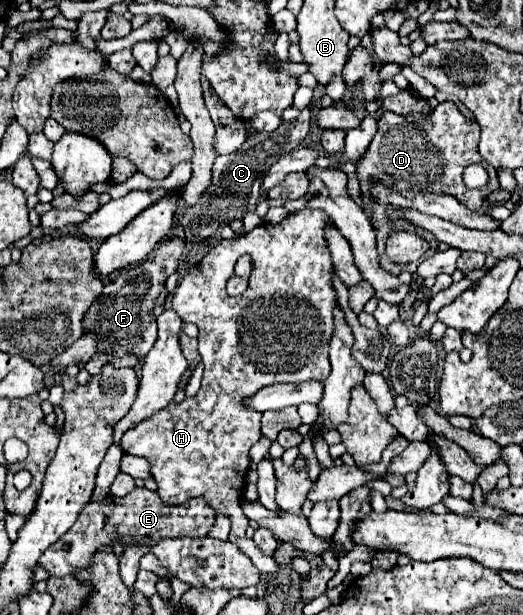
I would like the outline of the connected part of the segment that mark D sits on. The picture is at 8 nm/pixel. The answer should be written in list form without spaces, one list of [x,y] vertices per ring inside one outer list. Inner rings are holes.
[[[451,101],[439,103],[433,109],[431,117],[399,117],[395,113],[385,111],[379,117],[379,129],[377,129],[371,145],[367,147],[365,155],[355,163],[355,171],[357,171],[363,191],[367,191],[367,177],[379,177],[379,181],[383,181],[383,185],[391,185],[393,189],[431,189],[433,193],[447,193],[447,195],[457,197],[471,211],[479,211],[483,201],[487,199],[487,195],[491,195],[493,191],[499,189],[499,179],[497,179],[497,169],[493,169],[479,155],[477,145],[479,145],[479,125],[475,121],[465,119],[461,115],[461,111],[455,107],[455,103],[451,103]],[[473,163],[483,165],[489,173],[489,183],[483,189],[469,189],[463,183],[463,171],[465,171],[465,167],[469,167]]]

